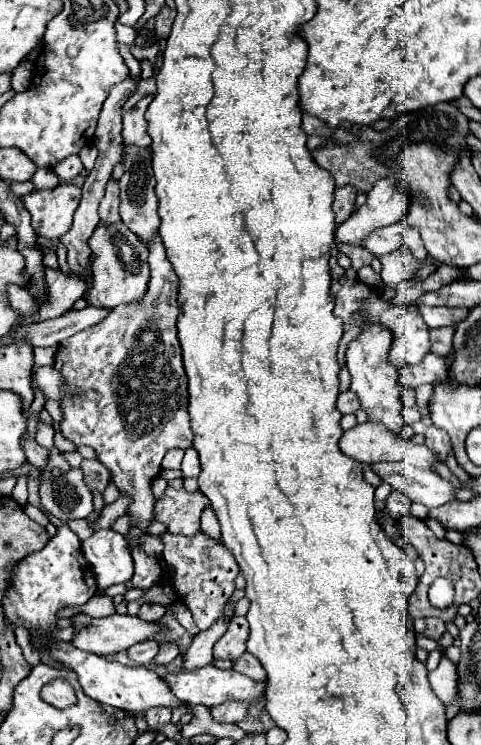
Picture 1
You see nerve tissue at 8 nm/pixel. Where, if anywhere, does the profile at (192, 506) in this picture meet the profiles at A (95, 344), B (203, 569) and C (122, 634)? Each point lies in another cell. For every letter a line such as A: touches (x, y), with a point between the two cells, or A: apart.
A: touches (153, 510)
B: touches (183, 534)
C: apart

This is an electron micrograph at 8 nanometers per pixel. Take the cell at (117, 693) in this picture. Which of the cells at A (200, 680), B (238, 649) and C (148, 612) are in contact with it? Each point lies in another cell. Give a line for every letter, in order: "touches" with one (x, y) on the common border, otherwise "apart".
A: touches (171, 690)
B: apart
C: apart

